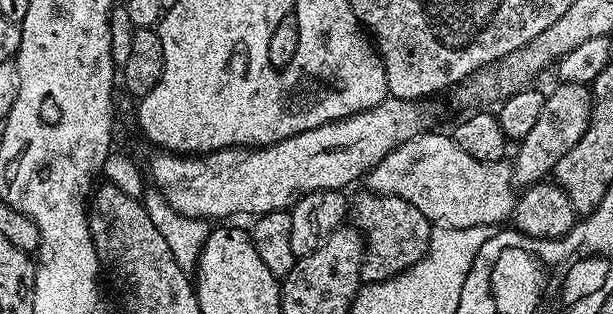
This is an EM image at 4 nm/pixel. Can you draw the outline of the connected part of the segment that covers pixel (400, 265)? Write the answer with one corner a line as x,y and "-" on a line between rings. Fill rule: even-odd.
364,193
357,200
351,203
351,219
361,236
365,239
365,259
361,263
361,282
368,285
370,283
381,283
384,279
393,279
403,271
408,271
420,261
429,248
429,233
431,224
411,201
403,201
403,197
394,195
379,195
376,193

